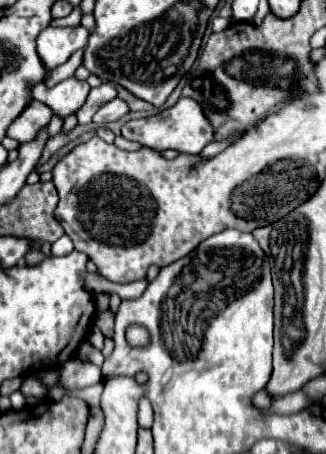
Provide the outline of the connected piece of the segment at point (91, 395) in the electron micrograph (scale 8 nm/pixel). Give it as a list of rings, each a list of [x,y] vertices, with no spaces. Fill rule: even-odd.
[[[100,382],[96,385],[86,387],[83,389],[66,391],[66,395],[83,399],[92,408],[98,407],[100,405],[100,399],[103,389],[104,382]]]

